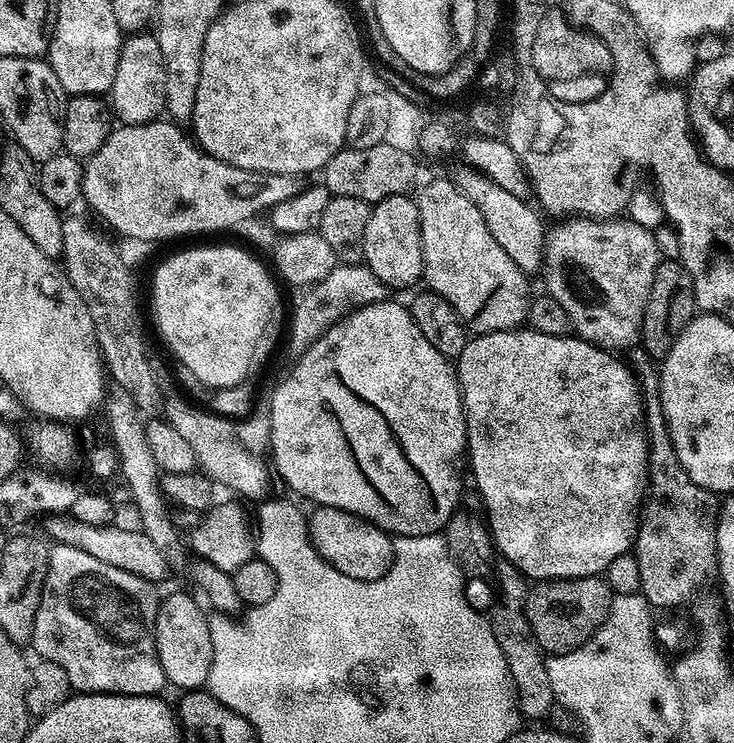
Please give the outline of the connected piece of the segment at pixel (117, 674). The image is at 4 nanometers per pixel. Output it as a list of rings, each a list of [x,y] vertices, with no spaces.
[[[53,543],[48,553],[48,573],[44,579],[42,598],[38,606],[38,614],[34,618],[34,630],[32,631],[31,647],[36,647],[37,657],[54,662],[66,670],[66,678],[70,678],[73,689],[80,694],[111,694],[114,696],[155,696],[163,693],[166,681],[162,674],[162,662],[158,662],[158,650],[156,649],[156,637],[154,628],[158,606],[161,597],[156,596],[153,581],[144,580],[138,574],[128,574],[126,570],[118,570],[118,566],[106,566],[106,562],[98,562],[98,558],[90,554],[82,554],[82,550],[74,550],[74,546]]]

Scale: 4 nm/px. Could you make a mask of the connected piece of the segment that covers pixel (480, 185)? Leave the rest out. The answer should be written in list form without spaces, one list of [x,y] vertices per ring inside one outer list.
[[[472,174],[468,185],[463,185],[462,190],[466,198],[470,198],[474,206],[478,206],[482,218],[486,218],[486,226],[490,226],[490,234],[494,234],[498,246],[502,246],[502,250],[510,254],[514,266],[518,266],[518,270],[522,270],[525,274],[539,273],[544,266],[546,235],[546,224],[540,221],[541,213],[531,203],[528,205],[529,201],[525,197],[506,194],[502,186],[498,186],[490,178],[479,174]]]

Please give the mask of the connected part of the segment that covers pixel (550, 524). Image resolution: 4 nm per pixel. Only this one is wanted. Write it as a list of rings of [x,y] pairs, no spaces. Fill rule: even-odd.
[[[524,326],[510,332],[473,335],[455,361],[460,396],[464,399],[464,421],[468,427],[466,460],[470,465],[471,479],[472,476],[476,479],[476,488],[484,499],[485,510],[488,511],[486,523],[492,533],[492,543],[495,544],[497,552],[506,557],[529,581],[600,576],[607,573],[610,562],[614,562],[618,554],[633,551],[648,486],[648,429],[644,422],[644,397],[640,391],[637,373],[616,356],[619,355],[588,340],[582,340],[575,334],[551,336]]]

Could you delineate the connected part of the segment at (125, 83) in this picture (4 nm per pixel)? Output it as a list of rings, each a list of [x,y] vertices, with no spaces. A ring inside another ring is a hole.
[[[132,34],[121,43],[118,70],[114,70],[110,93],[110,108],[121,125],[161,119],[164,112],[164,55],[162,50],[158,50],[155,35]]]

